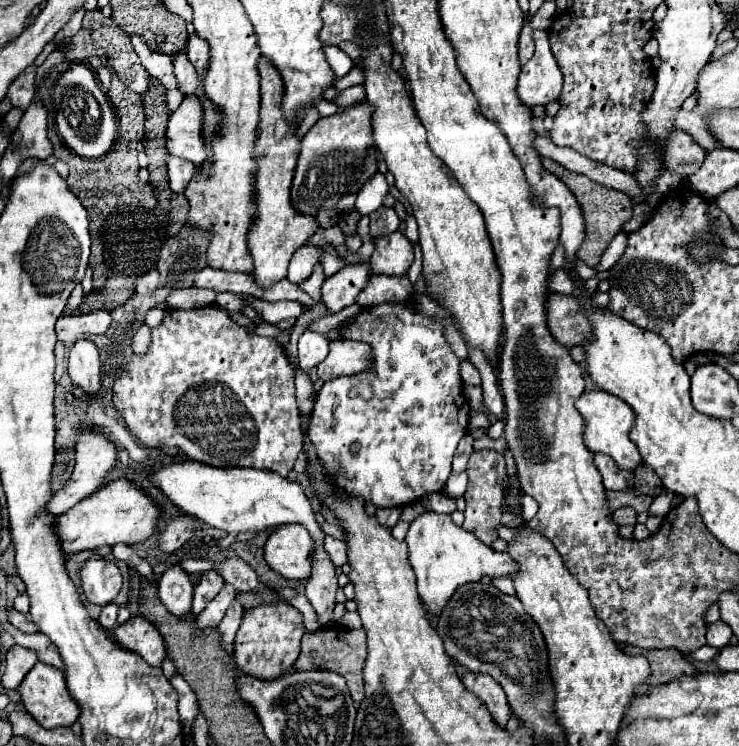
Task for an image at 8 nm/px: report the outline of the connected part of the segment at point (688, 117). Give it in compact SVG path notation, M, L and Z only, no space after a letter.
M676 107L672 125L674 129L680 129L692 135L706 151L712 151L716 147L716 141L710 137L710 131L708 131L706 121L702 119L702 113L688 113L684 111L684 107Z

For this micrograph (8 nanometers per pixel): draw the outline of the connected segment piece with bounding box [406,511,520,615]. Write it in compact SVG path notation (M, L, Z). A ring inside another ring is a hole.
M426 511L418 515L410 523L410 533L406 535L406 543L408 543L410 565L414 569L418 583L418 595L428 607L430 615L438 615L444 609L450 595L466 581L478 581L482 575L488 575L492 579L498 577L512 579L520 571L518 563L508 553L494 551L492 547L480 543L476 535L464 531L462 527L456 527L452 517L446 513Z

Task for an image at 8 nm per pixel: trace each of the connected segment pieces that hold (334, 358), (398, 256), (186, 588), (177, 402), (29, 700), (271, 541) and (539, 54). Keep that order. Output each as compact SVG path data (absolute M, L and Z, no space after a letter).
M330 341L328 357L318 365L318 377L330 381L344 375L358 375L372 367L372 347L364 341Z
M394 231L390 235L378 237L374 243L376 243L376 249L370 257L372 273L404 277L414 259L410 241L400 231Z
M180 563L170 565L158 581L158 593L166 609L174 615L186 615L192 609L192 593L194 585L190 575L182 569Z
M208 305L200 309L168 309L162 323L152 329L152 341L146 353L132 355L128 365L120 371L118 379L112 387L112 403L116 411L124 417L126 427L136 435L142 447L178 447L184 455L192 461L200 461L212 467L254 467L254 469L270 469L288 477L294 467L298 453L302 451L302 429L300 429L300 411L296 405L296 391L294 391L294 371L284 355L282 345L274 337L260 337L250 333L246 327L232 321L230 313L218 305Z
M38 661L30 671L28 675L22 679L18 691L20 691L20 697L22 697L22 703L26 707L26 711L46 729L52 729L52 727L68 727L72 725L78 715L80 715L80 709L76 707L76 703L72 703L72 697L68 695L68 689L64 687L64 673L58 669L58 667L52 667L52 665L46 665L42 661Z
M284 525L270 533L264 545L266 563L290 581L304 581L310 575L312 537L304 525Z
M534 31L536 53L522 67L518 77L518 97L526 105L548 105L562 91L562 71L550 51L546 31Z

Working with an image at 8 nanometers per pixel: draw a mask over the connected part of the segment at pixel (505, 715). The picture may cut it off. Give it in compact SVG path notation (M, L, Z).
M466 673L462 677L462 683L466 685L466 689L474 695L478 695L478 699L484 701L484 705L488 707L492 719L496 719L496 723L500 727L506 727L508 719L510 719L510 707L508 707L508 699L502 691L502 687L488 675L480 675L480 673Z

